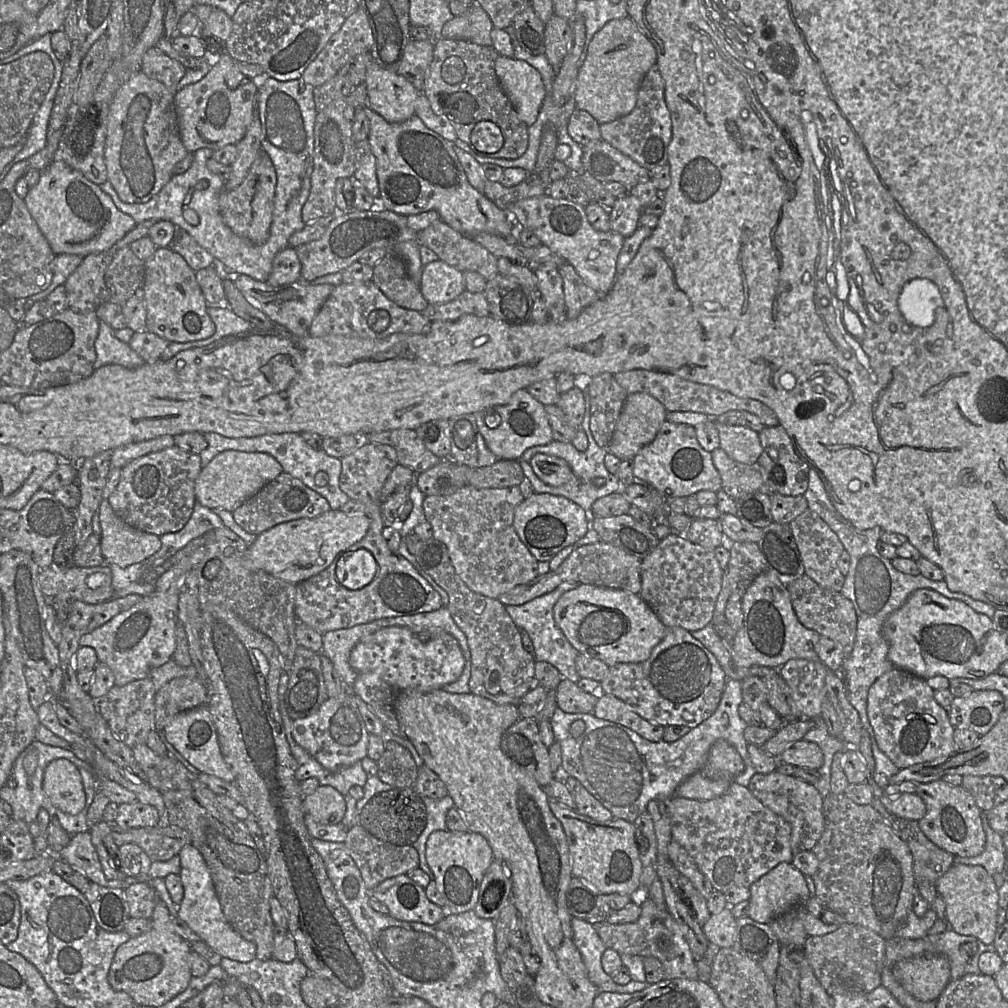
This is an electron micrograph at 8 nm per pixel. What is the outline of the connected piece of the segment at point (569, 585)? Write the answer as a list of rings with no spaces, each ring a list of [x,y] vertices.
[[[565,581],[559,584],[551,592],[534,598],[524,604],[506,606],[506,611],[517,628],[523,629],[528,633],[533,643],[536,661],[544,661],[552,664],[557,668],[563,678],[574,683],[577,683],[580,679],[575,665],[575,660],[579,651],[573,647],[561,629],[557,626],[554,619],[554,606],[563,593],[576,588],[578,584],[583,583]]]

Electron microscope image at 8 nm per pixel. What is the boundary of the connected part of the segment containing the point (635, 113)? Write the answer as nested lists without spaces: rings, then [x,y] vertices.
[[[656,65],[645,75],[634,109],[614,121],[600,124],[602,139],[654,173],[668,164],[668,148],[672,139],[672,121],[665,101],[665,83]]]

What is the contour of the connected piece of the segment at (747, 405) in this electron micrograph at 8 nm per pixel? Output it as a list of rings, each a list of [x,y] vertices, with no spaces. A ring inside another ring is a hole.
[[[633,369],[613,375],[628,395],[637,392],[650,394],[656,398],[667,411],[691,411],[702,413],[710,417],[717,417],[731,410],[744,410],[759,417],[766,427],[779,424],[779,419],[775,412],[759,400],[738,397],[710,385],[689,381],[677,375],[645,369]]]

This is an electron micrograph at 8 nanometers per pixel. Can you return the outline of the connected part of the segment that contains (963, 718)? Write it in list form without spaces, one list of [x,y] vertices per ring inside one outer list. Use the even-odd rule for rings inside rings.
[[[973,690],[961,697],[954,697],[947,712],[951,725],[955,728],[967,728],[979,736],[987,734],[997,723],[1004,711],[1003,695],[996,690]]]

